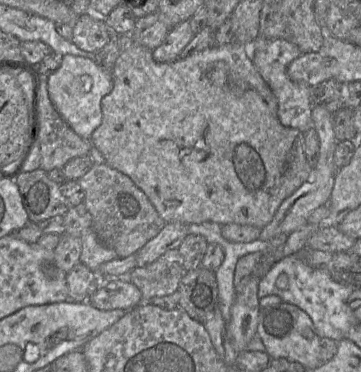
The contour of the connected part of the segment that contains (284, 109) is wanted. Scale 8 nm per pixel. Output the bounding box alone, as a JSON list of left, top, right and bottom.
[246,29,313,133]

